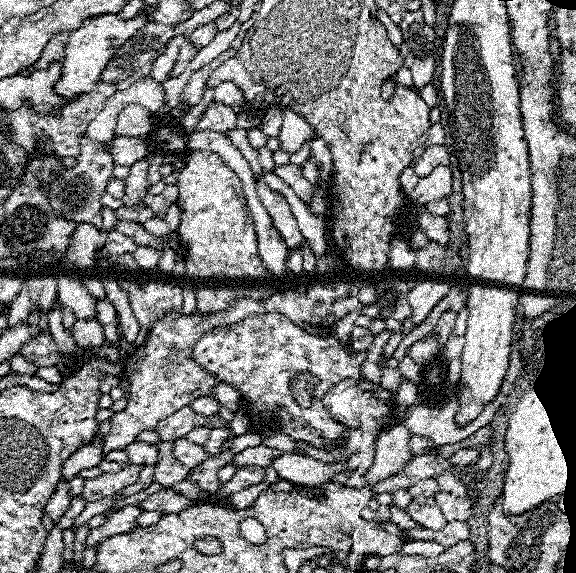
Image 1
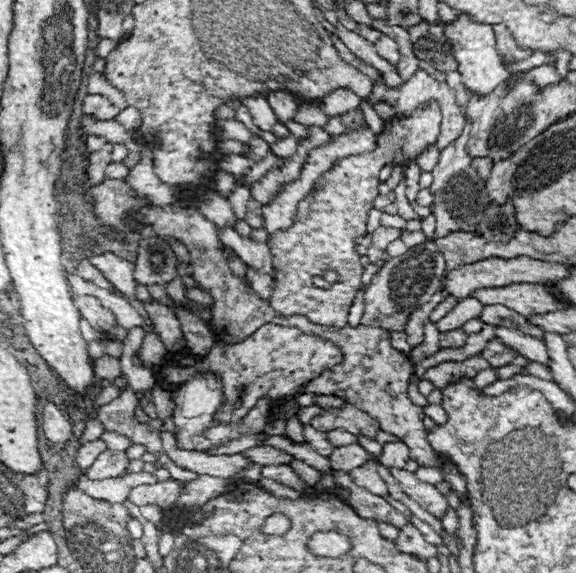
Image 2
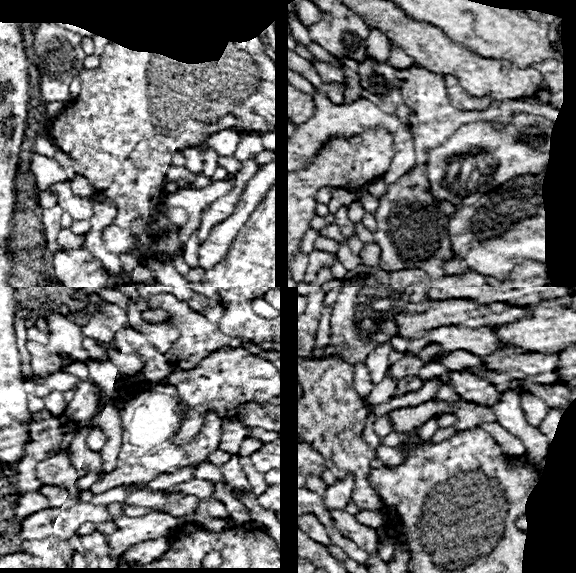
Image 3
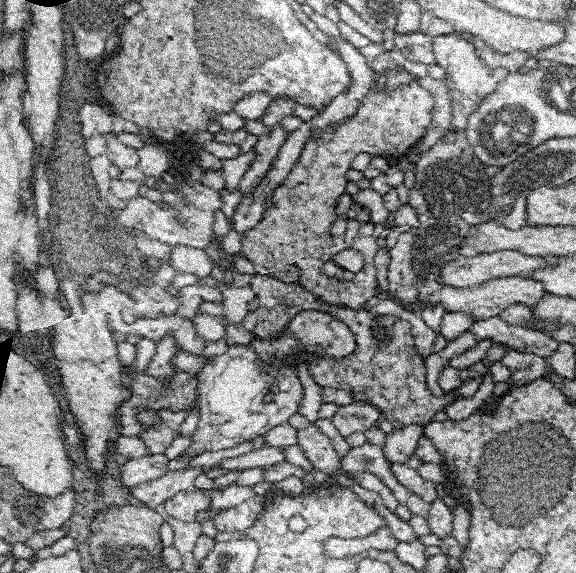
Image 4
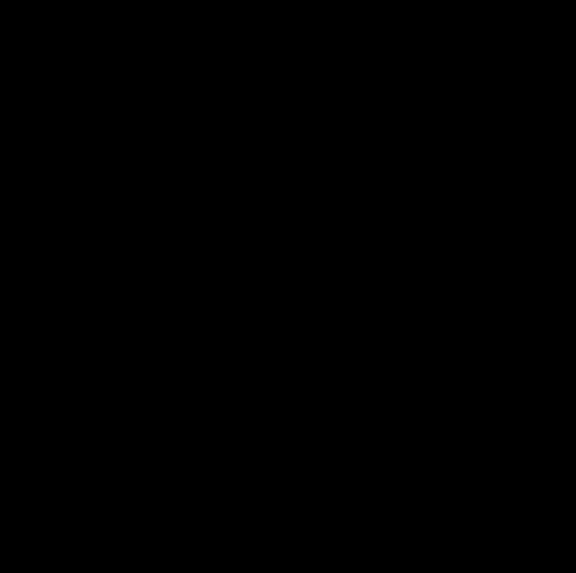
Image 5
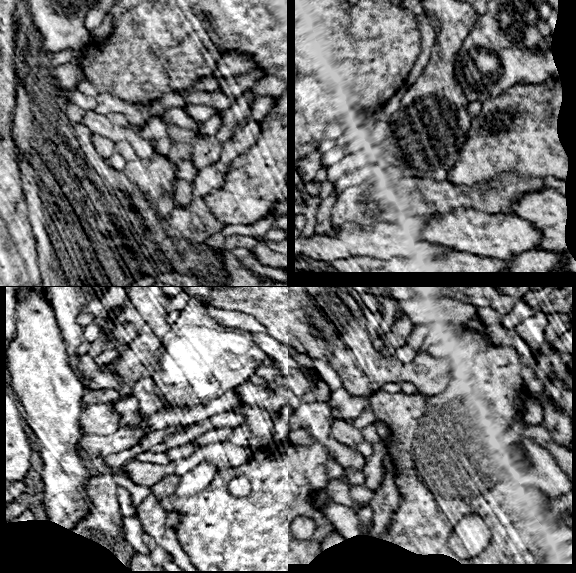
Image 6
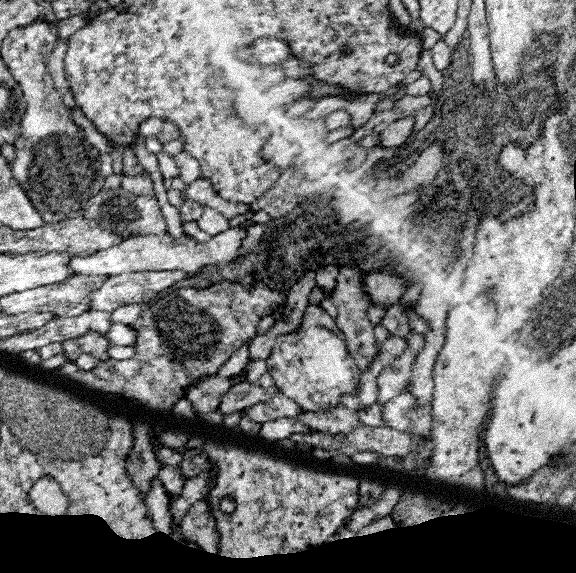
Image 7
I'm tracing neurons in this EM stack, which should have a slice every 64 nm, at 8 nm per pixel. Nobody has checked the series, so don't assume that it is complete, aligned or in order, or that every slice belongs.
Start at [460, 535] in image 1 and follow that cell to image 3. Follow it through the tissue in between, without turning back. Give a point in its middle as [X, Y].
[62, 525]

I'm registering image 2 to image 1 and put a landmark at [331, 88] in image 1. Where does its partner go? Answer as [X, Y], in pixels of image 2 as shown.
[215, 63]

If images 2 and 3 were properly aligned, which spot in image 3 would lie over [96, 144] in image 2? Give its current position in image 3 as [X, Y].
[46, 204]

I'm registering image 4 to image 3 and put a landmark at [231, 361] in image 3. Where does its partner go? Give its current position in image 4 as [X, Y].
[305, 326]

